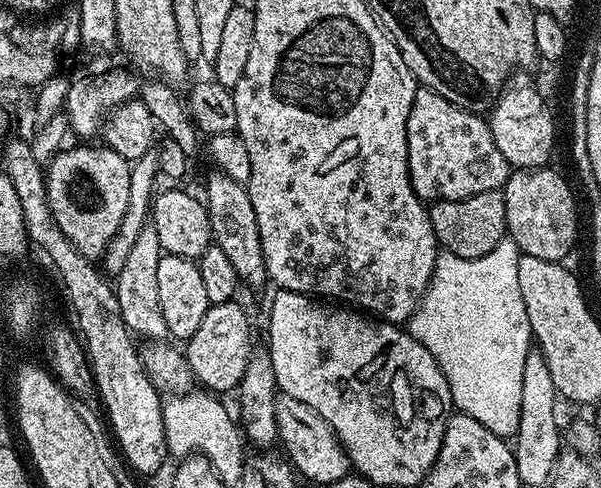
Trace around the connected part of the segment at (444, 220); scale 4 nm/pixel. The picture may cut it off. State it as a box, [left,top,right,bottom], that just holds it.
[428,190,506,257]

